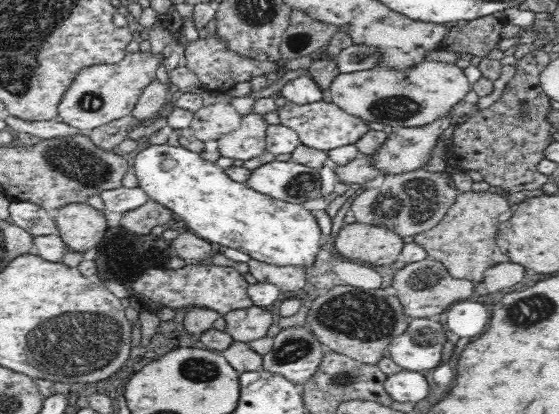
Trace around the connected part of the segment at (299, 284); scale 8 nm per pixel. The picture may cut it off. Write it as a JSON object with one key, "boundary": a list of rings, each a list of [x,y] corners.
{"boundary":[[[250,259],[248,271],[257,282],[272,283],[284,292],[298,292],[305,287],[306,269],[299,266],[275,266]]]}

